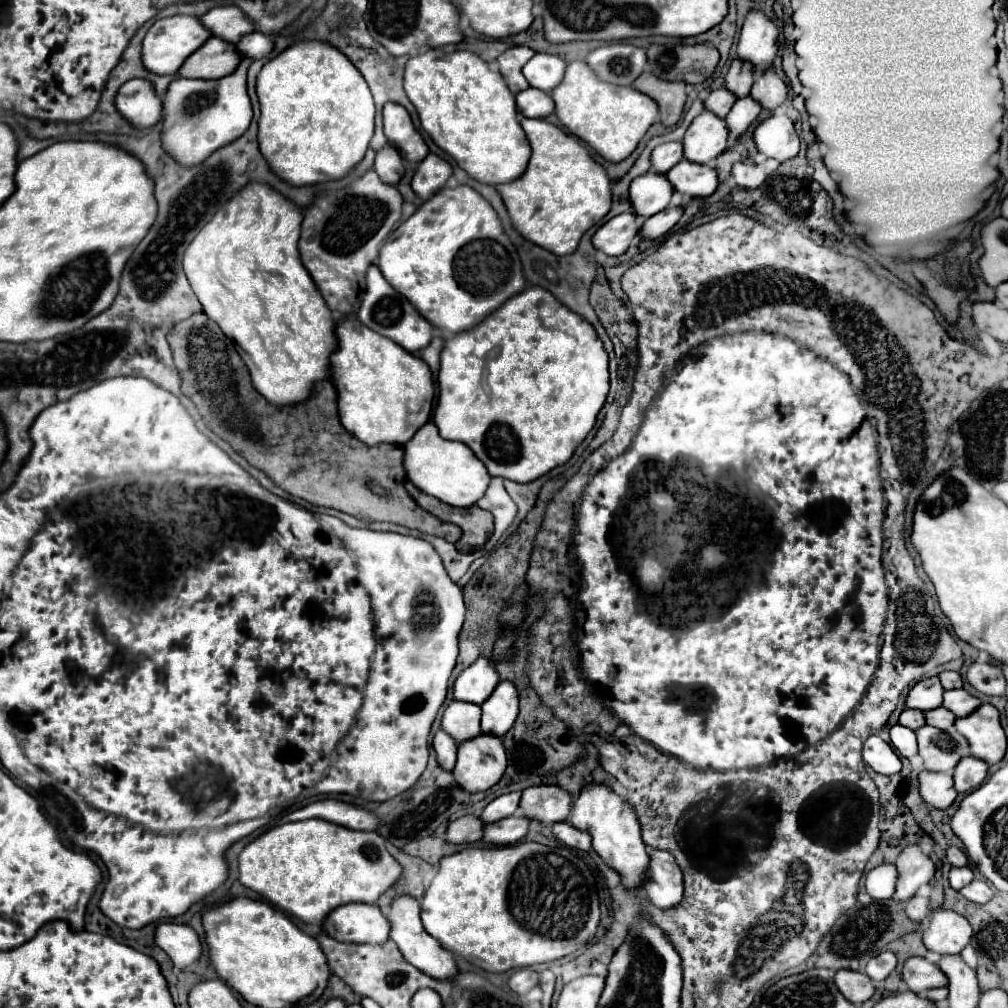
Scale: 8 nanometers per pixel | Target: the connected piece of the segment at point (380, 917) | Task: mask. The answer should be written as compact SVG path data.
M344 904L330 912L324 932L340 942L382 944L390 938L390 922L376 904Z

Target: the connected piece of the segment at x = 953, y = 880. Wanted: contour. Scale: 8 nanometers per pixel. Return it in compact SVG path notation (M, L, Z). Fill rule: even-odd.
M964 866L964 868L952 868L950 870L950 886L954 888L954 890L960 890L960 888L964 888L968 882L972 882L974 880L974 872L968 868L968 866Z

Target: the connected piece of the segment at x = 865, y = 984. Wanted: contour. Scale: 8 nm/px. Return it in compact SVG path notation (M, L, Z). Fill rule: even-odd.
M840 970L834 976L834 982L838 990L852 1002L852 1004L862 1004L874 994L874 984L864 972L856 970Z

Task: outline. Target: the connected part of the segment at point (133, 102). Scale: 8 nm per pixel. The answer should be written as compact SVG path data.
M144 78L126 82L116 96L118 112L134 126L154 126L162 118L162 100L156 96L154 84Z

